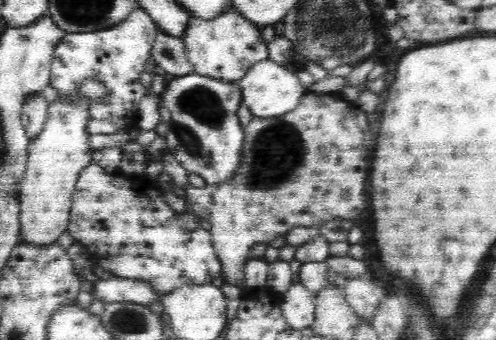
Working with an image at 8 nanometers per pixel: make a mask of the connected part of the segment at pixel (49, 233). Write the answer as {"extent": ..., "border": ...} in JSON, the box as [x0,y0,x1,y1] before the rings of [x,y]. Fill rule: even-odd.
{"extent":[19,79,106,247],"border":[[[84,79],[77,90],[79,101],[68,102],[59,98],[47,108],[48,118],[42,127],[41,133],[29,140],[29,148],[26,161],[26,170],[20,179],[19,202],[21,212],[19,222],[21,225],[20,238],[26,243],[39,247],[56,243],[61,234],[67,231],[70,222],[70,212],[73,204],[75,187],[80,172],[93,163],[92,154],[95,150],[90,147],[90,133],[86,129],[88,124],[88,110],[90,102],[98,102],[106,98],[106,85],[100,79]]]}

